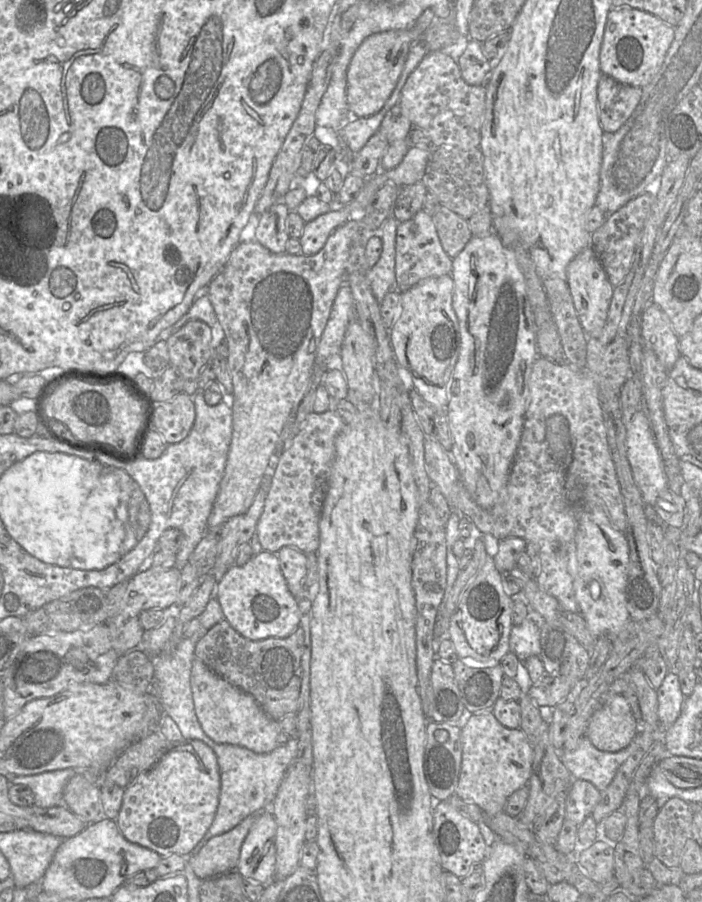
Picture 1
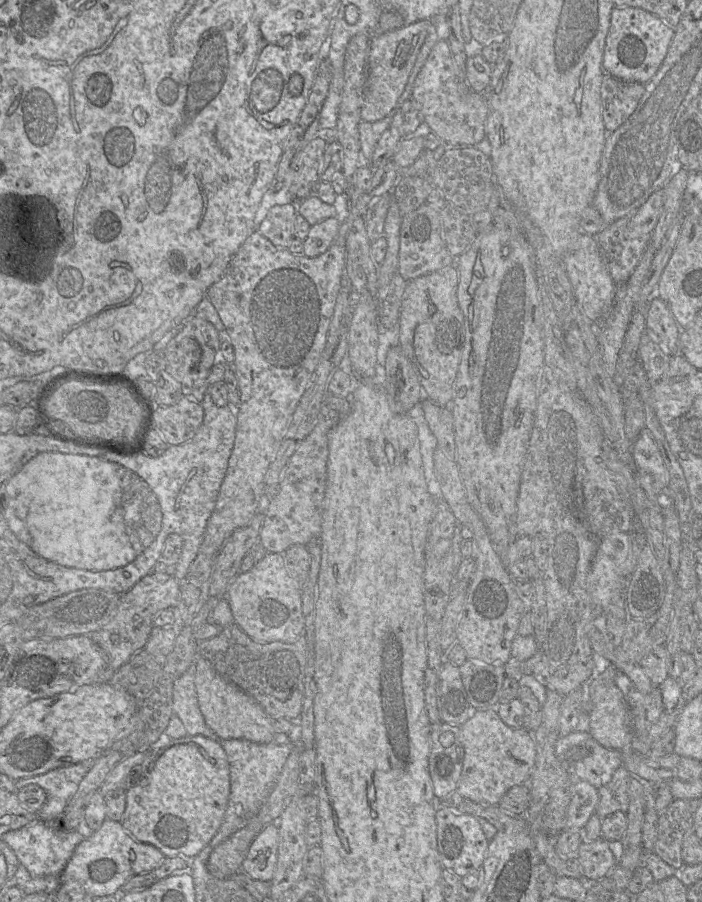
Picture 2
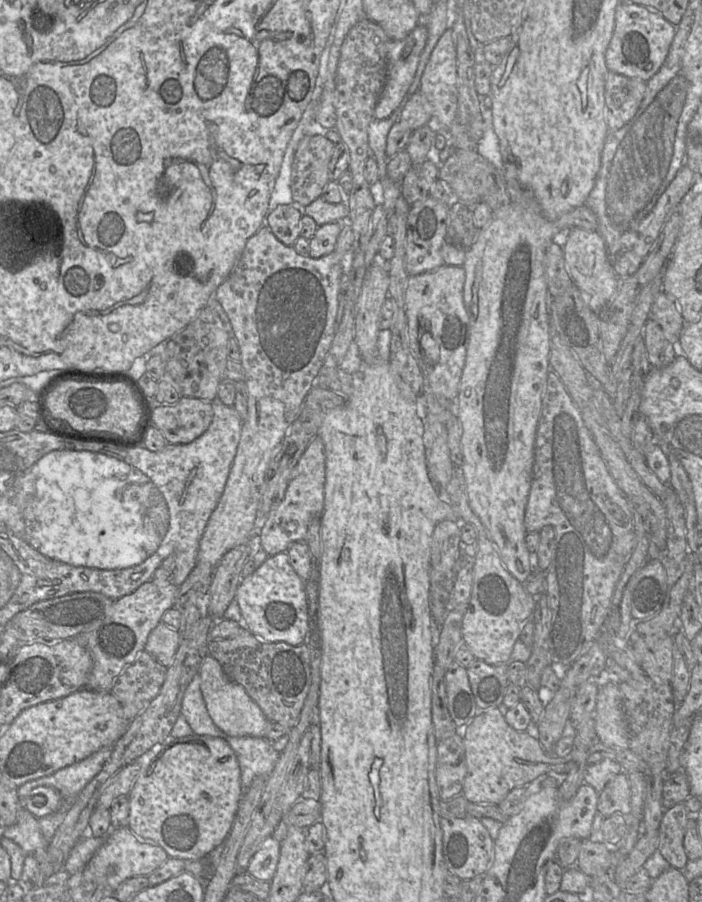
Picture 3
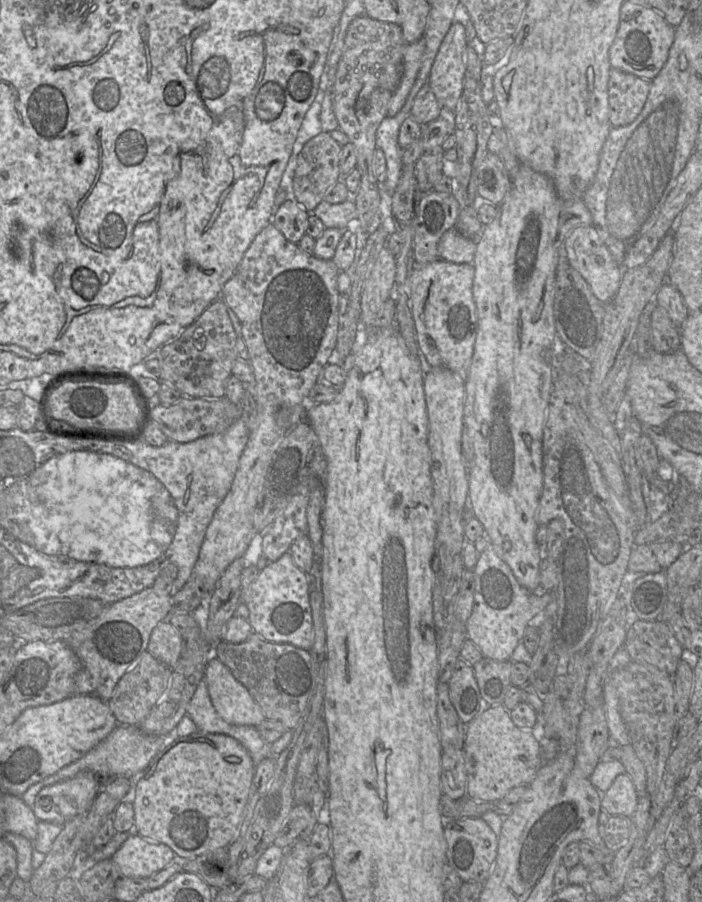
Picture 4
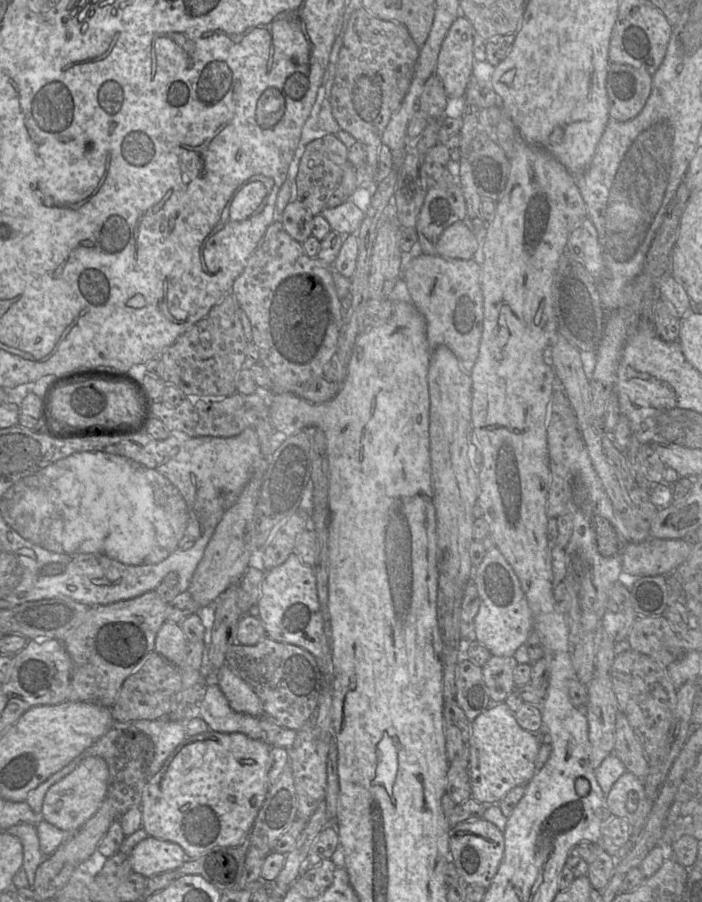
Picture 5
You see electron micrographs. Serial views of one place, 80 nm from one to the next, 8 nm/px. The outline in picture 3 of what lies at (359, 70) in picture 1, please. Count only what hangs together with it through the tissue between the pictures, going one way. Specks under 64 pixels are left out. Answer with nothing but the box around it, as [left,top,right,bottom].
[374,22,427,119]

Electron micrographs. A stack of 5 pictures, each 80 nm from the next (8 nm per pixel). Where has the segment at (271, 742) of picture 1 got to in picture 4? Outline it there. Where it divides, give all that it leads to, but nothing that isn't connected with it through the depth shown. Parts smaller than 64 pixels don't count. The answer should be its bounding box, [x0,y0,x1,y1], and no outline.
[204,656,266,727]

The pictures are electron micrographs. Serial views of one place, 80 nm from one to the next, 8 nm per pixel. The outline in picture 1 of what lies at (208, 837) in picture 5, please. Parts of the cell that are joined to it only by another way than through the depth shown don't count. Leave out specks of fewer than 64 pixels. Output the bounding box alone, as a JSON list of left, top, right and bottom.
[115,740,220,857]

